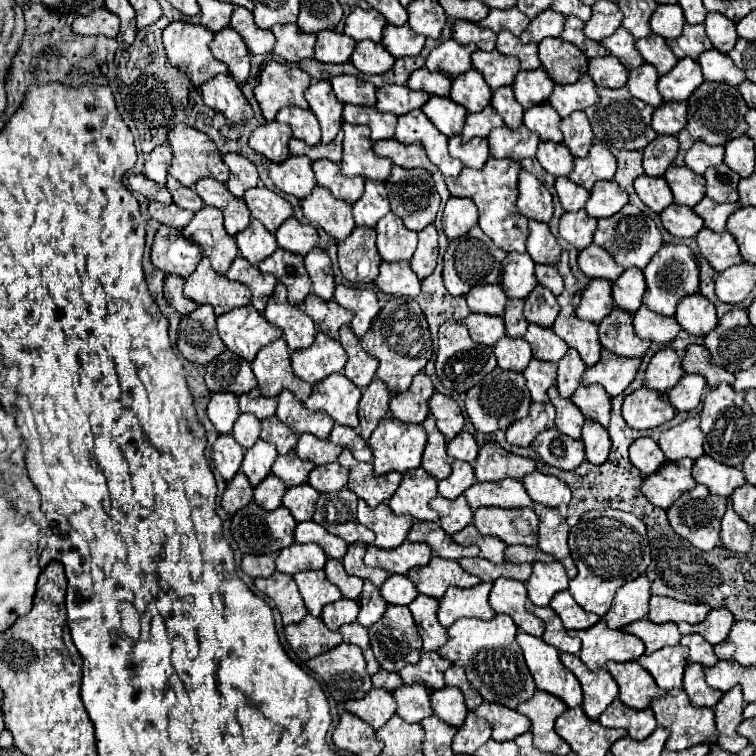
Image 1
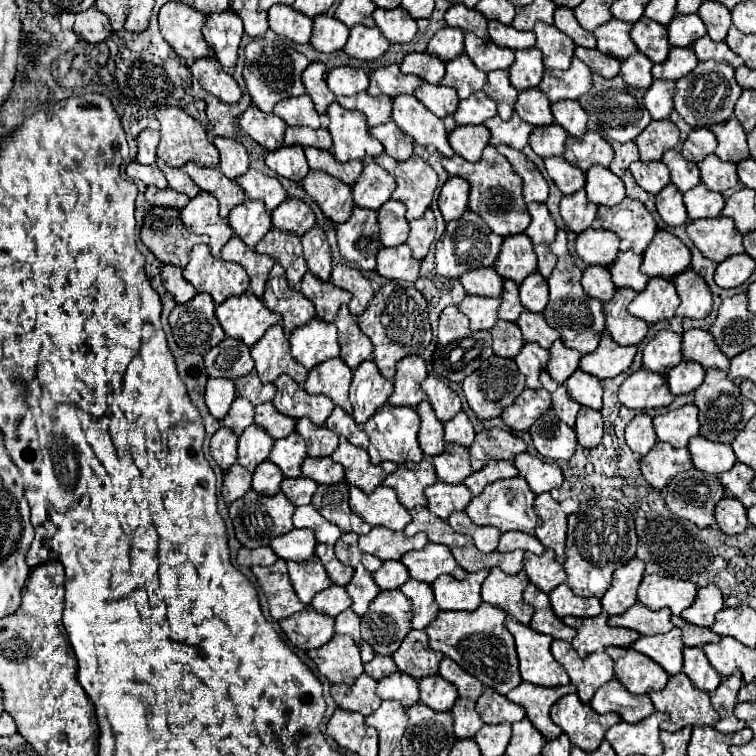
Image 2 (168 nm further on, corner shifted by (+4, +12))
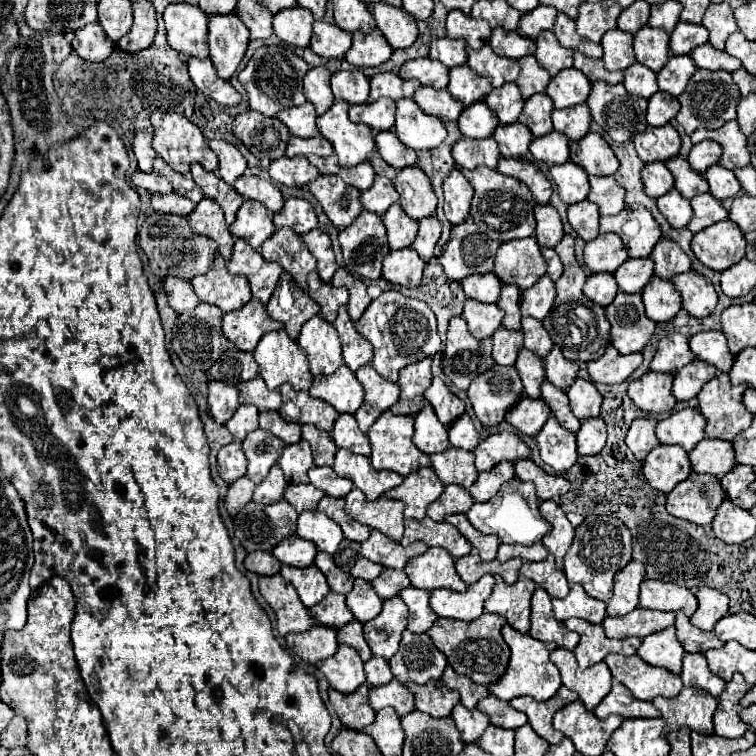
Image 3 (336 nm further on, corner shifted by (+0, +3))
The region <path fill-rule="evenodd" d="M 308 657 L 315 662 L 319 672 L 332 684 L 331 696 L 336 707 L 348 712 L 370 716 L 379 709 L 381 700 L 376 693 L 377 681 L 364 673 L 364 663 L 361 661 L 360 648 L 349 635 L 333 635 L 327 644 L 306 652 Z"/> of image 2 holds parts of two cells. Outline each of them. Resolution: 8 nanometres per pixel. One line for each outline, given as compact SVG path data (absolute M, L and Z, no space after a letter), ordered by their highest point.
M333 635L327 644L306 652L331 684L354 684L364 673L360 648L349 635Z
M363 673L354 684L332 684L330 693L336 707L366 717L374 714L382 702L376 693L376 685L376 680Z

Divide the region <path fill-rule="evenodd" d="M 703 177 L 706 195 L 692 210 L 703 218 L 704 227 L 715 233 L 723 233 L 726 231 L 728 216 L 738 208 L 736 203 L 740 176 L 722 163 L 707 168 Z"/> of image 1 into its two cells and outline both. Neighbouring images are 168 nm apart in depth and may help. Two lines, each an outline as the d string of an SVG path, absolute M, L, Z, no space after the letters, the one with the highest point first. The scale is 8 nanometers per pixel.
M727 164L711 166L703 173L707 197L714 202L737 203L739 174L733 172Z
M705 195L692 210L703 218L704 227L715 233L723 233L726 231L728 216L736 212L737 208L736 203L714 202Z

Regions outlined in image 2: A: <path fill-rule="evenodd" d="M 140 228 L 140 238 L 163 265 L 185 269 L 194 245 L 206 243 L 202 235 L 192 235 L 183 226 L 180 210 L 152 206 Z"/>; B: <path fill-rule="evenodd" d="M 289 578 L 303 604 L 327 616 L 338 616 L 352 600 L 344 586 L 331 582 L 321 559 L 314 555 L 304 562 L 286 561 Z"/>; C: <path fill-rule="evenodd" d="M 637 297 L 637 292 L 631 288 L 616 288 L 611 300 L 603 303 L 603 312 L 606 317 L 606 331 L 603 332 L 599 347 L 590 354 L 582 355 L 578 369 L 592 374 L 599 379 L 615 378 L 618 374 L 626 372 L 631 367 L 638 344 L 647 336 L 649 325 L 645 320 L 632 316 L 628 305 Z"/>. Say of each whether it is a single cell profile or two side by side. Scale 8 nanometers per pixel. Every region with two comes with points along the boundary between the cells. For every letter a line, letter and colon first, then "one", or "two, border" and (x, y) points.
A: one
B: two, border (333, 584), (321, 590), (310, 601), (309, 605)
C: two, border (606, 331), (620, 345), (637, 345)

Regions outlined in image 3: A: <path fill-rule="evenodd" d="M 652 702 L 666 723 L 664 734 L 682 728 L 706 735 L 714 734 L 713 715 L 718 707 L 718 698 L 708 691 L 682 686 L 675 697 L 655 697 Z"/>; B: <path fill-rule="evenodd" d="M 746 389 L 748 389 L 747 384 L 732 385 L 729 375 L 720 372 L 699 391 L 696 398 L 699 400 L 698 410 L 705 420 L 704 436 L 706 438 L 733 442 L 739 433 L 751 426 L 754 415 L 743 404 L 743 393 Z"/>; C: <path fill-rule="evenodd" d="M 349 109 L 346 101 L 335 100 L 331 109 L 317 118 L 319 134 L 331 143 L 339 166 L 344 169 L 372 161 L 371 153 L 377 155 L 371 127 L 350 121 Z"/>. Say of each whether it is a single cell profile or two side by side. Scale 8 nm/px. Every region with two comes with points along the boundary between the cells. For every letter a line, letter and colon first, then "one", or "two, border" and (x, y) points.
A: one
B: one
C: one

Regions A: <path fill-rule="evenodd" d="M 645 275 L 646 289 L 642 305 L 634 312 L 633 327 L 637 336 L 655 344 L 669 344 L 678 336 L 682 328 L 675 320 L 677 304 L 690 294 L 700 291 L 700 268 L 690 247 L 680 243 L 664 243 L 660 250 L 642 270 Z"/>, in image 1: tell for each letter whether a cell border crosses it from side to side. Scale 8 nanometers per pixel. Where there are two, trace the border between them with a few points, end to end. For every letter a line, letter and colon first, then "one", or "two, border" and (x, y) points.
A: two, border (642, 305), (644, 304), (660, 314), (673, 317)

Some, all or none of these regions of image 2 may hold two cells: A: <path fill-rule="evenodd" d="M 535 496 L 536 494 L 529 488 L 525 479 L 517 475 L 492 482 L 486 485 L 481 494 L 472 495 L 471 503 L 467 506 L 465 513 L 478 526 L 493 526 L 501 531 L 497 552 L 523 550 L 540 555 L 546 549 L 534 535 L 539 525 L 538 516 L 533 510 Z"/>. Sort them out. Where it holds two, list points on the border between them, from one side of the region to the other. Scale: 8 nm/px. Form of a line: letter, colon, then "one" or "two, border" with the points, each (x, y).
A: two, border (501, 533), (517, 530), (533, 535)

